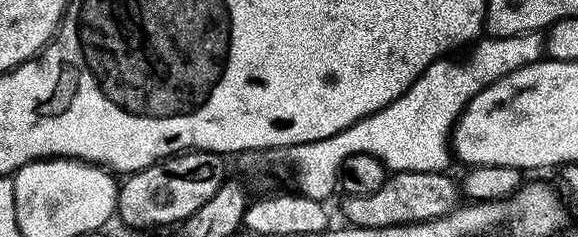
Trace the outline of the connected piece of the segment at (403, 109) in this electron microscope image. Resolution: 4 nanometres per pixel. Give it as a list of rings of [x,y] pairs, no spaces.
[[[527,31],[521,35],[484,37],[468,53],[461,63],[447,63],[449,60],[444,57],[437,59],[421,73],[414,85],[410,85],[410,89],[406,89],[406,93],[402,93],[402,97],[372,115],[362,117],[354,125],[342,129],[342,133],[334,133],[334,137],[326,137],[322,141],[282,147],[277,151],[253,151],[247,156],[249,165],[268,171],[277,159],[292,170],[296,178],[295,190],[299,194],[321,201],[328,201],[332,190],[337,190],[336,172],[342,161],[354,153],[370,153],[370,157],[378,157],[378,161],[382,161],[392,173],[444,171],[448,155],[450,159],[452,128],[459,121],[460,114],[468,108],[469,101],[490,84],[498,83],[502,77],[513,75],[523,67],[539,64],[544,55],[544,35],[538,31]]]

